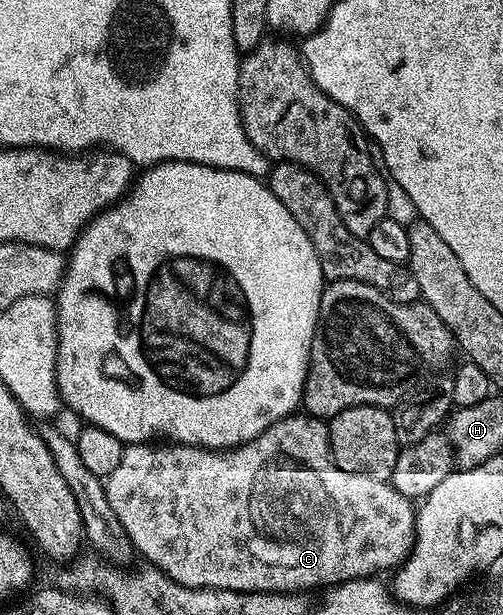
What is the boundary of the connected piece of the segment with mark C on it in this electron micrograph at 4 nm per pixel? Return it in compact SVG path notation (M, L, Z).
M290 415L284 417L282 421L277 421L271 427L264 429L255 439L251 439L242 445L237 445L234 449L226 449L224 451L219 449L201 449L197 445L178 445L176 443L129 443L125 445L123 459L119 459L119 467L115 467L115 471L111 471L111 475L104 478L104 482L107 503L111 507L111 511L115 511L115 515L119 515L119 523L123 523L123 531L127 531L134 550L140 556L142 553L145 556L144 560L148 564L163 570L172 581L178 581L179 584L186 585L192 589L226 589L227 591L239 591L240 593L299 593L310 591L309 589L315 588L316 585L332 587L343 581L353 581L357 577L373 577L377 575L380 569L389 569L388 571L396 570L408 558L410 551L413 550L413 540L417 537L417 515L414 502L393 488L389 481L377 481L374 477L359 475L351 471L343 471L338 465L333 464L333 456L329 450L328 424L324 420L308 415Z

